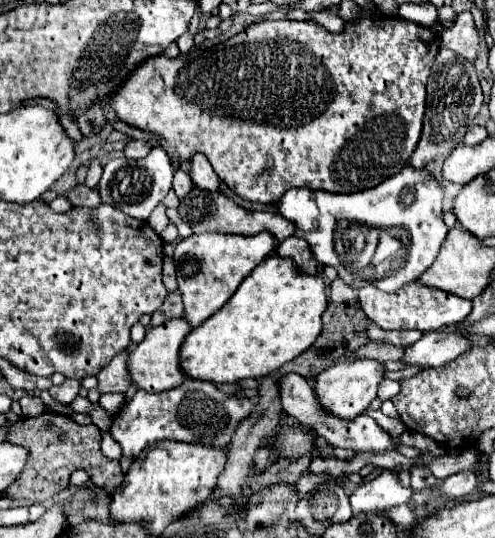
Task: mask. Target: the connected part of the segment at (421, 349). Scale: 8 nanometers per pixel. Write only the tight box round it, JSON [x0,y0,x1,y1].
[404,332,470,368]

